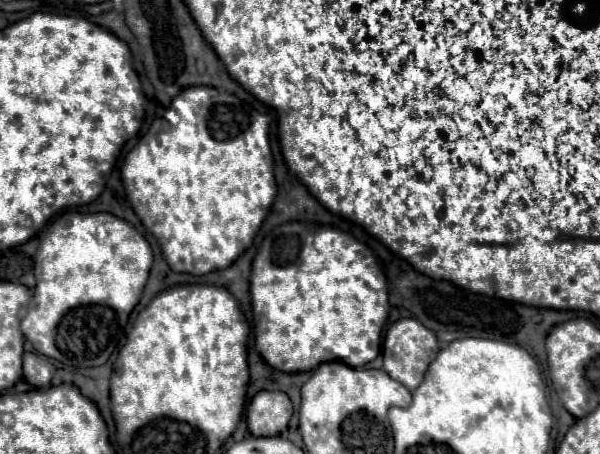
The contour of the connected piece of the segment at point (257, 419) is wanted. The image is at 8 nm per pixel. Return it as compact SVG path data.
M257 392L247 406L247 426L253 436L279 436L287 430L293 414L291 400L285 392Z

